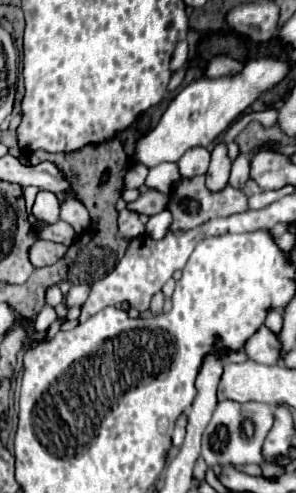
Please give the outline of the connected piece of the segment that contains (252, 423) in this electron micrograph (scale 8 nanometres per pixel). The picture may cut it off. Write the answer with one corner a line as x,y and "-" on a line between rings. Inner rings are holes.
221,400
211,422
207,424
201,440
201,456
209,466
235,466
239,470
249,472
251,476
261,476
261,446
265,442
265,436
269,434
273,426
273,408
269,404
261,402
229,402

